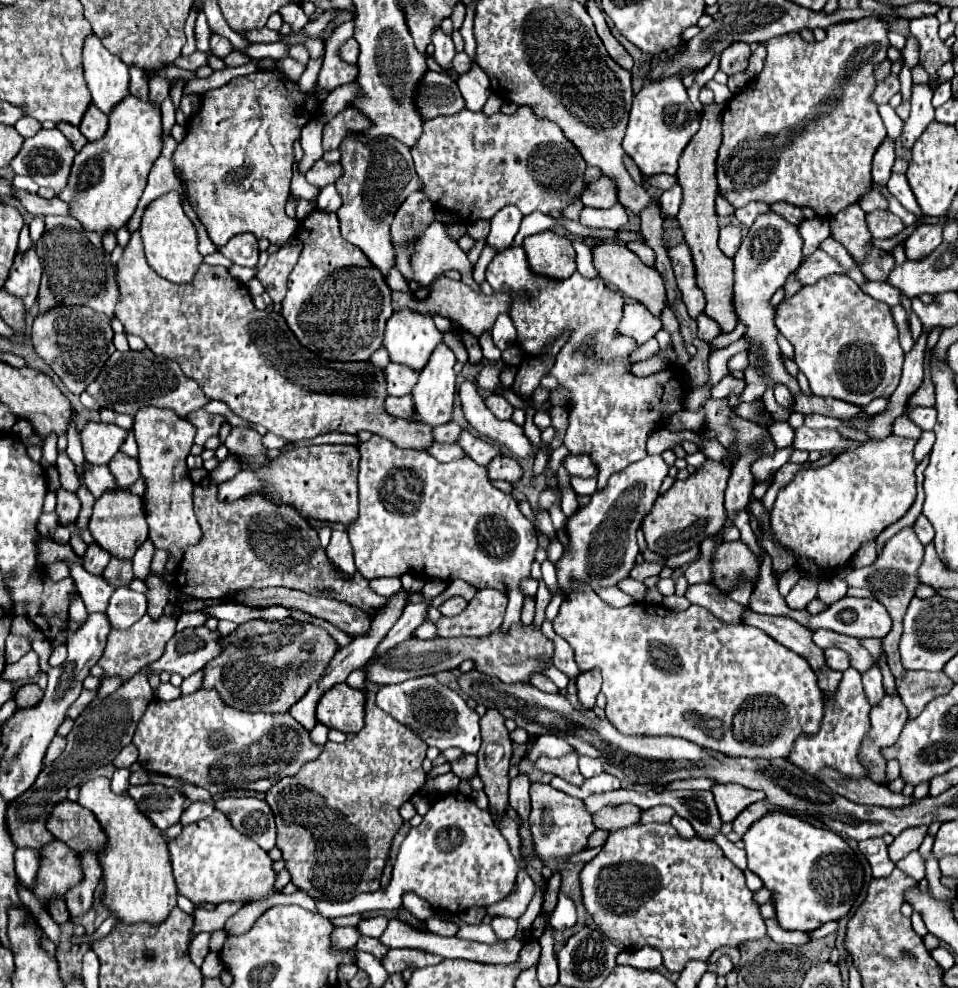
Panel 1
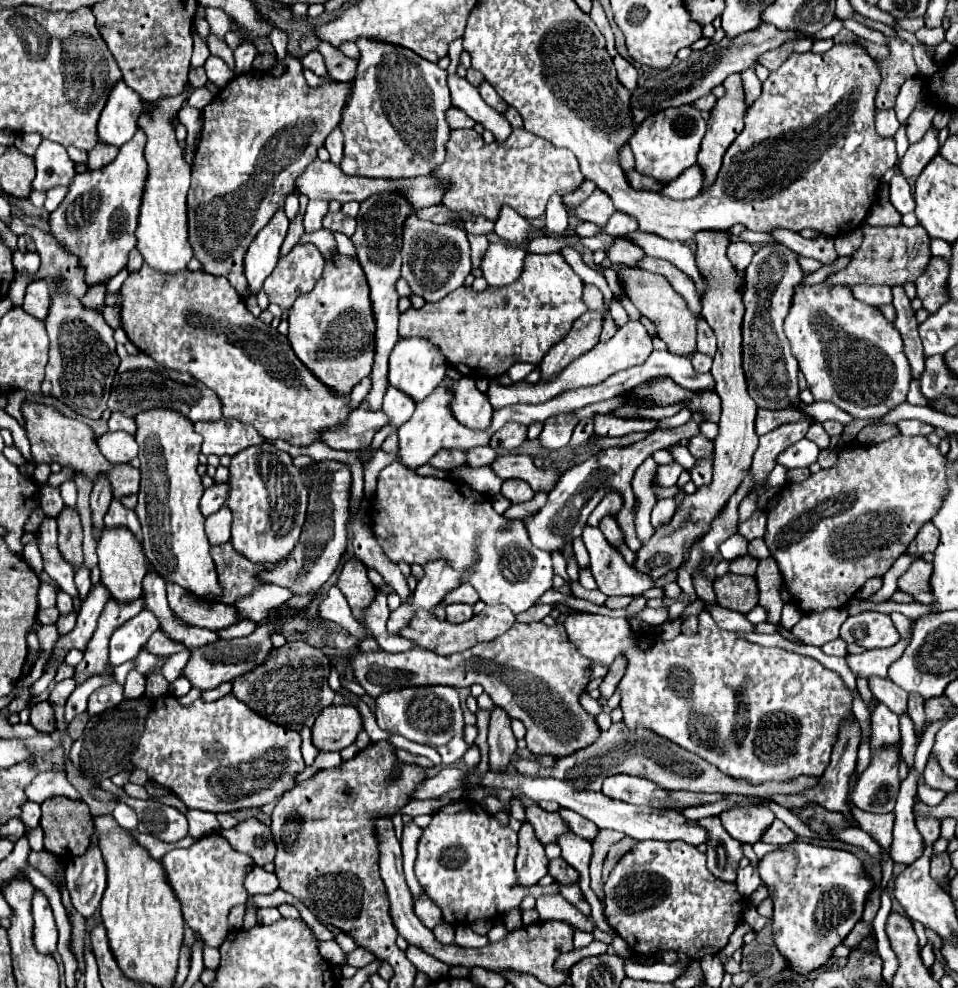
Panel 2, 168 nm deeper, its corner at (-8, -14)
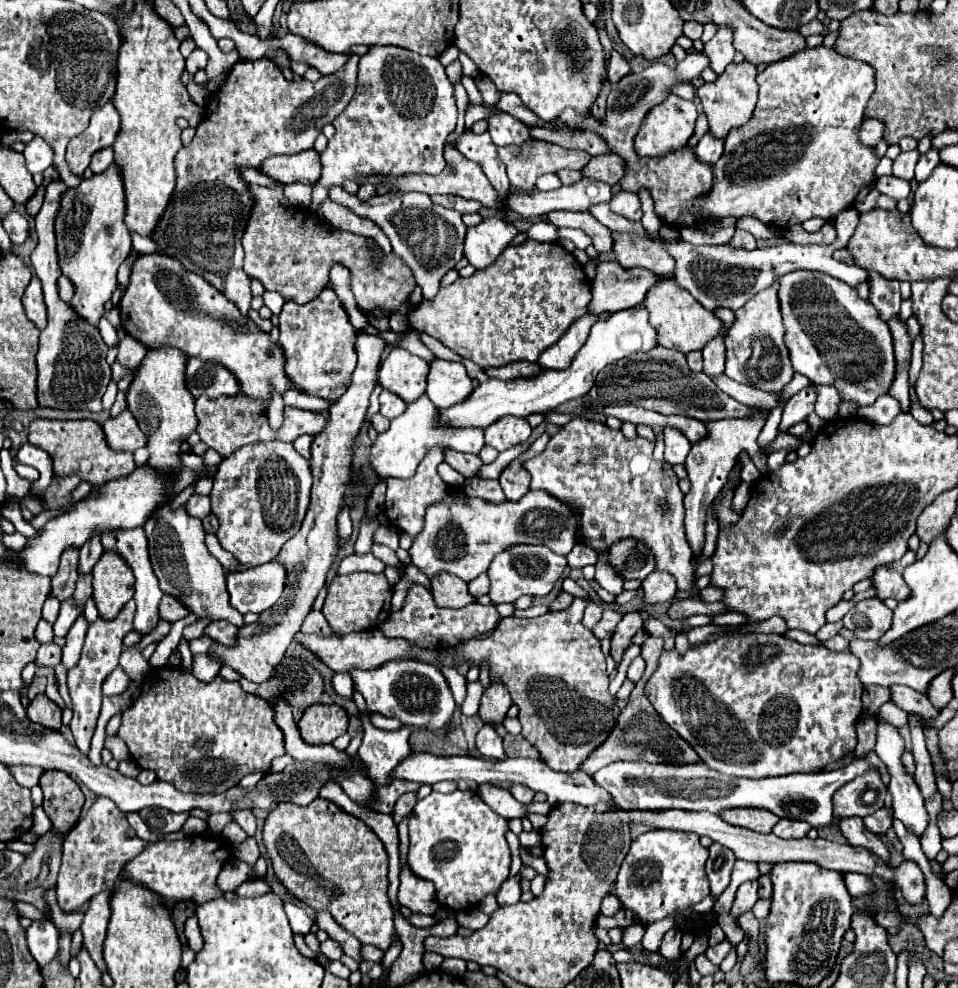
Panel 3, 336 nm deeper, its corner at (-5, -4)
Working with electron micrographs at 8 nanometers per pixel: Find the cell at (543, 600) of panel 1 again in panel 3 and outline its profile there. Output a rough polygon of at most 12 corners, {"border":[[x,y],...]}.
{"border":[[562,591],[549,606],[552,611],[566,609],[574,597]]}

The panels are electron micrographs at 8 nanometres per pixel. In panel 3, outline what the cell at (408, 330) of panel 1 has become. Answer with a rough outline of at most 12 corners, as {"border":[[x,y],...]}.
{"border":[[404,348],[382,362],[378,382],[406,404],[426,392],[428,362]]}

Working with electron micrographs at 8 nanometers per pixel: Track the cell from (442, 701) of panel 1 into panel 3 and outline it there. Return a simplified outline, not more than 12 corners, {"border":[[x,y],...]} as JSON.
{"border":[[420,660],[350,670],[368,712],[446,728],[456,708]]}

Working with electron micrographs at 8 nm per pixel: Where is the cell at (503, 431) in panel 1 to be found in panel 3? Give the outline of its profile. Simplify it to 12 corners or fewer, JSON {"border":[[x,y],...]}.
{"border":[[434,358],[426,396],[436,408],[466,400],[472,380],[462,362]]}

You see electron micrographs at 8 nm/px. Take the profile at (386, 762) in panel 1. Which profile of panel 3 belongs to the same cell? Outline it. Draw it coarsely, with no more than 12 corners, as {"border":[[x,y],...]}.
{"border":[[324,798],[278,804],[278,880],[362,944],[390,948],[388,854]]}

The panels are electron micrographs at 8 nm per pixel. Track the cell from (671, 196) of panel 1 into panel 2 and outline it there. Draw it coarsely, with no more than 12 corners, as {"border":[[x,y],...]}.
{"border":[[691,166],[669,182],[663,194],[689,200],[701,192],[701,170]]}

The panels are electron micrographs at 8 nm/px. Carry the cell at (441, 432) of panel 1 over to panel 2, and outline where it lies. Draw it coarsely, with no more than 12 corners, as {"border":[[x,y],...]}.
{"border":[[491,446],[465,450],[469,466],[489,466],[499,454]]}

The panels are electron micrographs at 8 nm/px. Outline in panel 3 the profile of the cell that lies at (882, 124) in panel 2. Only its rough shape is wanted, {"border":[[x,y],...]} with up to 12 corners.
{"border":[[864,120],[858,140],[876,146],[882,138],[878,120]]}

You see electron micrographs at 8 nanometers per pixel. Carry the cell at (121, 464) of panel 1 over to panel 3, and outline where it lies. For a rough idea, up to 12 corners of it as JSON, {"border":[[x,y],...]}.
{"border":[[34,420],[58,476],[100,486],[134,472],[94,420]]}

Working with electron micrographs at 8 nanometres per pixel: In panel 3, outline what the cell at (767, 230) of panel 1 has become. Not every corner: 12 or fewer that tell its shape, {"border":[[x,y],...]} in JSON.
{"border":[[776,288],[736,310],[726,376],[780,392],[794,376]]}

